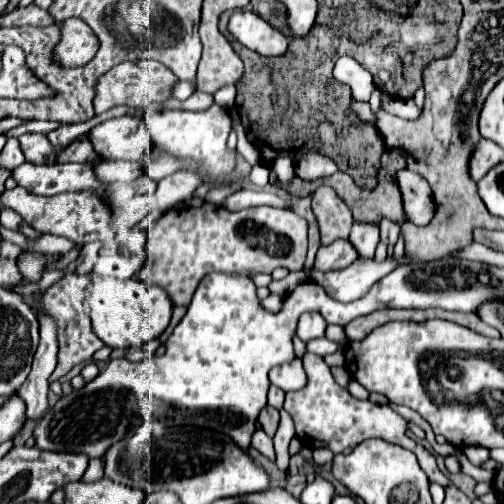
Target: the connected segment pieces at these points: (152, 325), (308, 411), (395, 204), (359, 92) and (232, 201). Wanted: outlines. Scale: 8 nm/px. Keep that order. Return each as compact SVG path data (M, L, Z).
M94 276L88 286L90 318L96 336L110 348L142 348L144 342L158 338L172 316L172 300L160 286L148 286L136 278L116 280Z
M306 354L302 358L302 362L304 362L308 382L302 390L288 392L286 402L284 402L284 410L292 416L294 426L296 426L296 436L300 438L302 444L306 444L308 448L326 446L334 454L338 454L338 452L344 452L350 446L356 446L356 444L360 444L368 438L382 438L386 442L404 446L408 450L412 450L414 454L418 454L418 462L426 470L430 480L434 480L442 486L450 484L450 480L436 466L434 456L424 446L416 444L412 438L406 436L406 432L408 432L408 420L406 418L402 418L388 404L380 406L380 404L374 404L370 400L360 400L360 398L354 398L348 390L340 388L334 380L332 372L330 372L330 366L324 362L322 356Z
M390 150L390 152L384 152L382 156L382 166L380 166L380 174L378 174L378 186L374 190L364 190L360 188L352 178L348 178L348 174L342 174L342 172L336 172L334 176L330 178L322 178L322 180L314 180L314 182L304 182L300 178L296 178L292 184L286 186L286 190L290 192L290 196L294 198L306 198L310 196L318 184L326 184L326 186L332 186L346 202L348 206L352 208L352 214L354 214L354 220L356 222L366 222L366 224L380 224L382 218L388 218L396 224L404 224L406 222L406 212L404 212L404 202L402 202L402 194L400 194L400 186L396 182L396 172L402 170L406 166L406 160L402 154Z
M342 56L336 62L334 78L338 78L340 82L346 82L352 88L354 98L360 102L368 102L370 94L376 88L372 82L372 74L366 68L362 68L360 64L356 64L350 56Z
M236 190L232 192L224 202L222 206L226 210L244 210L244 208L250 208L250 206L260 206L260 204L268 204L268 206L284 206L282 198L272 194L272 192L258 192L258 190Z

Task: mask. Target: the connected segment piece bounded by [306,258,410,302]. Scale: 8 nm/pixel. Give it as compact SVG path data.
M386 258L384 262L356 260L352 266L348 266L344 270L336 270L336 272L328 272L328 274L322 274L318 270L306 270L306 274L312 280L316 280L320 286L324 284L326 294L332 296L334 300L352 302L352 300L358 300L364 294L368 294L372 284L376 284L380 278L384 278L396 266L406 264L406 262L410 262L410 260L406 260L406 258L400 258L398 262L394 262L392 258Z

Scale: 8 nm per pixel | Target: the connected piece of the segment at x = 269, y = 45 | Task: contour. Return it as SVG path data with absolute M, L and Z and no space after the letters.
M234 10L228 22L230 34L246 48L262 54L262 56L280 56L288 48L288 38L274 30L266 20L250 10Z

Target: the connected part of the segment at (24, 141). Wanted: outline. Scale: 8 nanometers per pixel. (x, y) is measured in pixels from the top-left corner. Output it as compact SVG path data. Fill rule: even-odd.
M22 134L18 136L18 142L26 161L34 164L53 164L57 154L62 151L62 148L52 148L44 134Z

